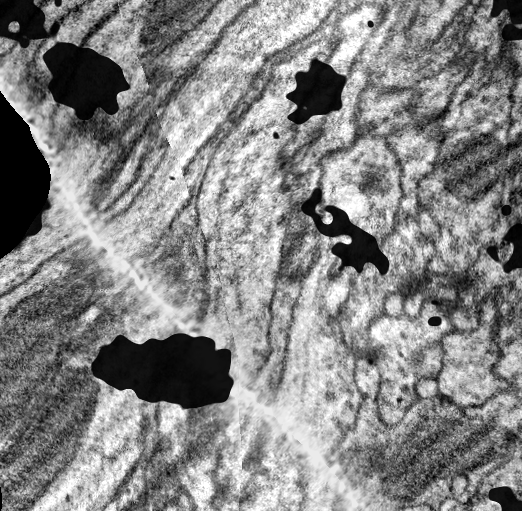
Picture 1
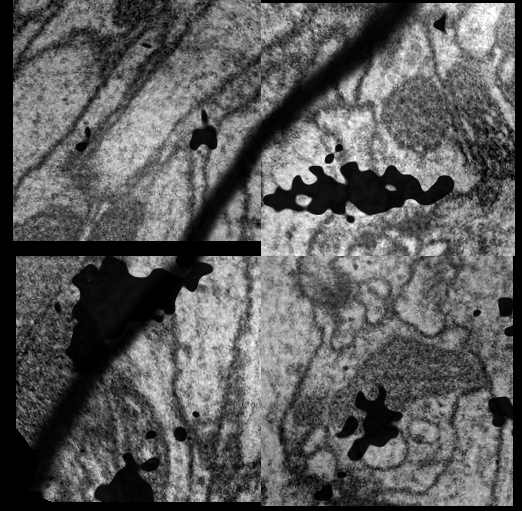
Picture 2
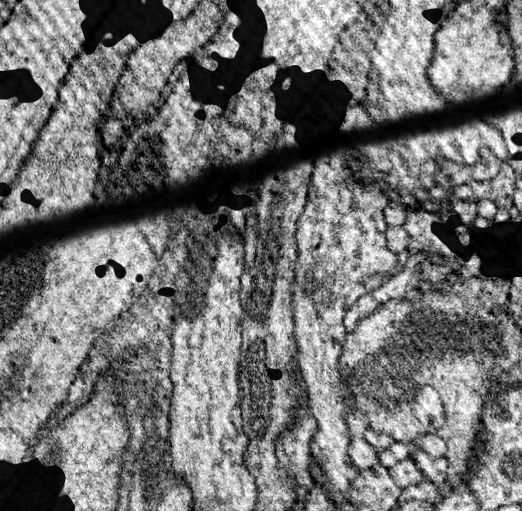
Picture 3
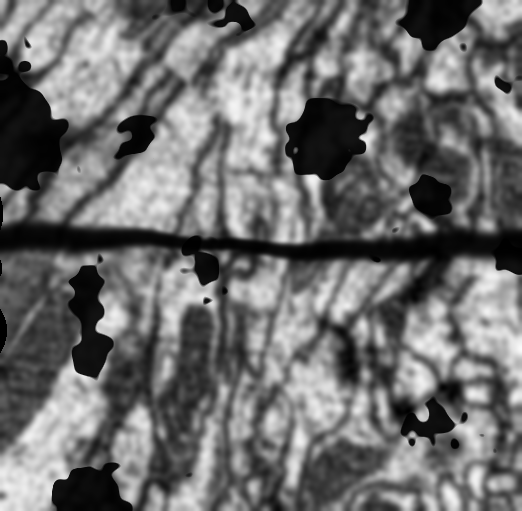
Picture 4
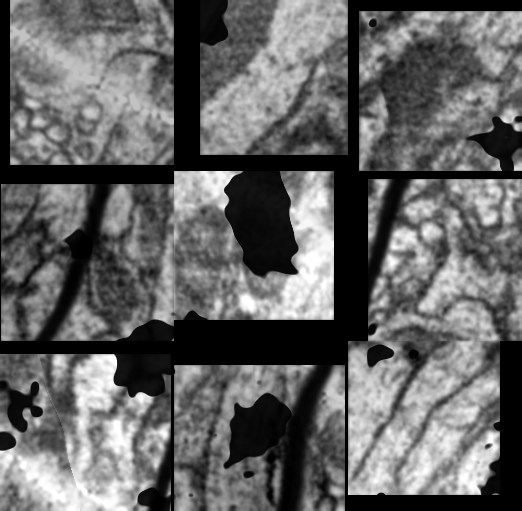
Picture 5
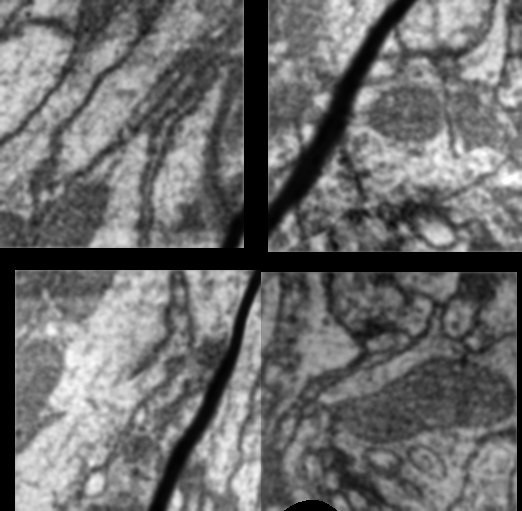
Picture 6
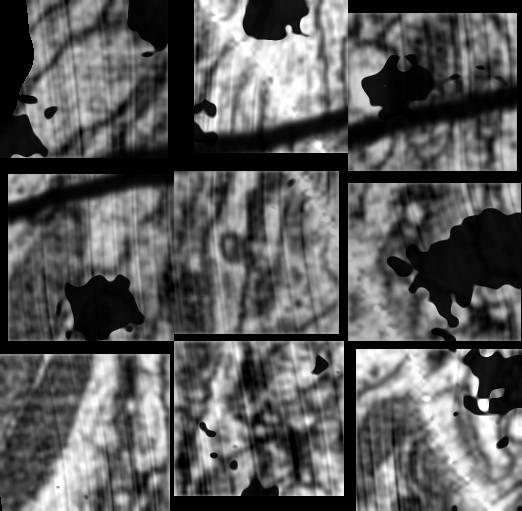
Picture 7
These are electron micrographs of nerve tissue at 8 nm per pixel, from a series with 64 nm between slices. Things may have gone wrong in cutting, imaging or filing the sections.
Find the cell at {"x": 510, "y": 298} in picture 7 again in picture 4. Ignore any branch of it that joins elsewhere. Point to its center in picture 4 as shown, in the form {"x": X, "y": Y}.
{"x": 467, "y": 371}

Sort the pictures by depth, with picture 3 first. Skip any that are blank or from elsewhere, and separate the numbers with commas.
3, 5, 6, 2, 1, 4, 7

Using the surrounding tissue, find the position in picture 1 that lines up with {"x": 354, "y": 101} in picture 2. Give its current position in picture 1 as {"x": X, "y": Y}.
{"x": 419, "y": 139}

